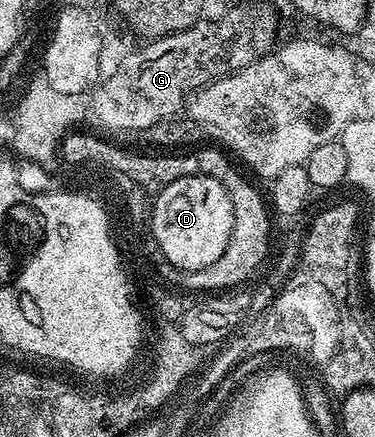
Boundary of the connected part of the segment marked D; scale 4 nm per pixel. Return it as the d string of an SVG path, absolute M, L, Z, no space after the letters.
M196 174L171 181L152 205L153 235L163 257L183 271L203 269L223 254L231 241L232 205L227 189L211 176Z

